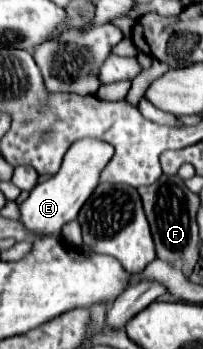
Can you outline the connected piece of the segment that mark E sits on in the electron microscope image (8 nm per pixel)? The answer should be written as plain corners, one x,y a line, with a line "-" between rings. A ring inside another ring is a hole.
81,138
81,140
73,142
63,158
61,170
55,176
51,176
49,180
39,182
31,190
29,198
19,206
21,222
25,224
25,228
47,234
47,236
59,236
63,224
77,218
81,206
91,196
91,192
97,188
99,174
107,166
111,156
113,156
113,146
105,140

